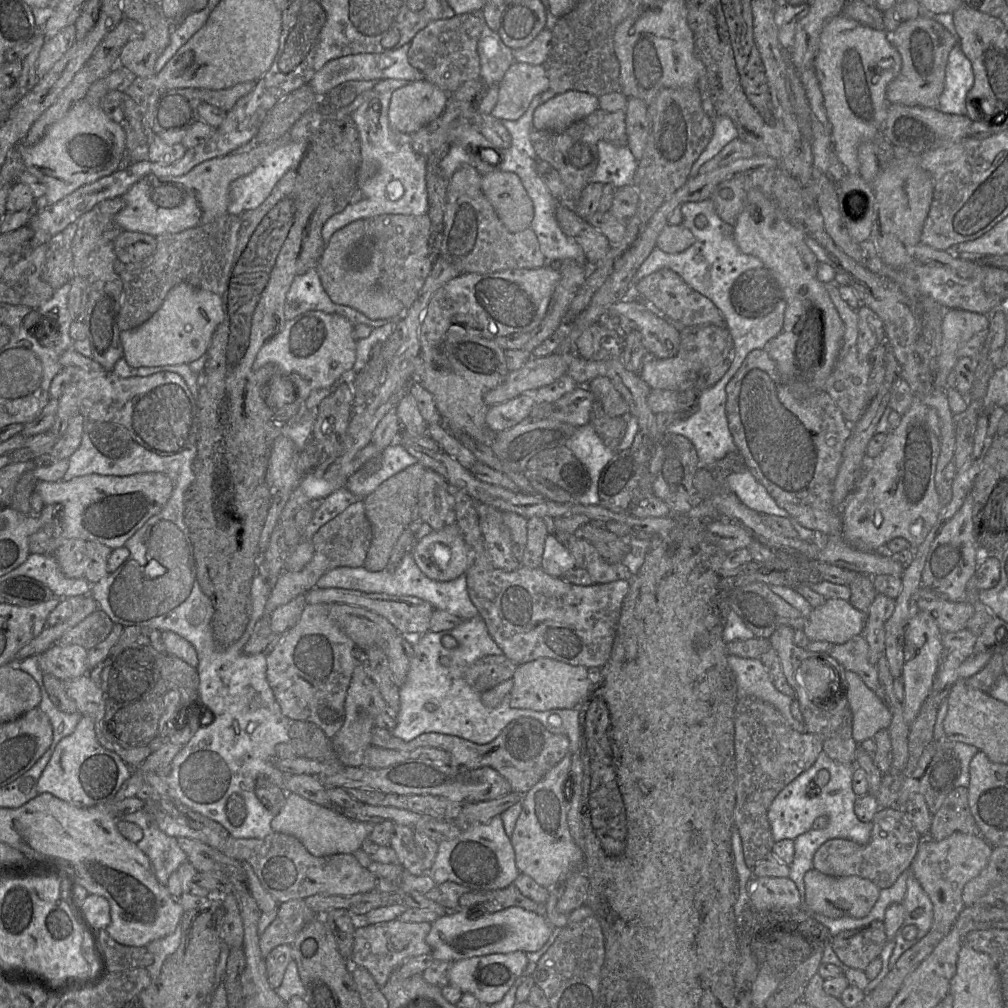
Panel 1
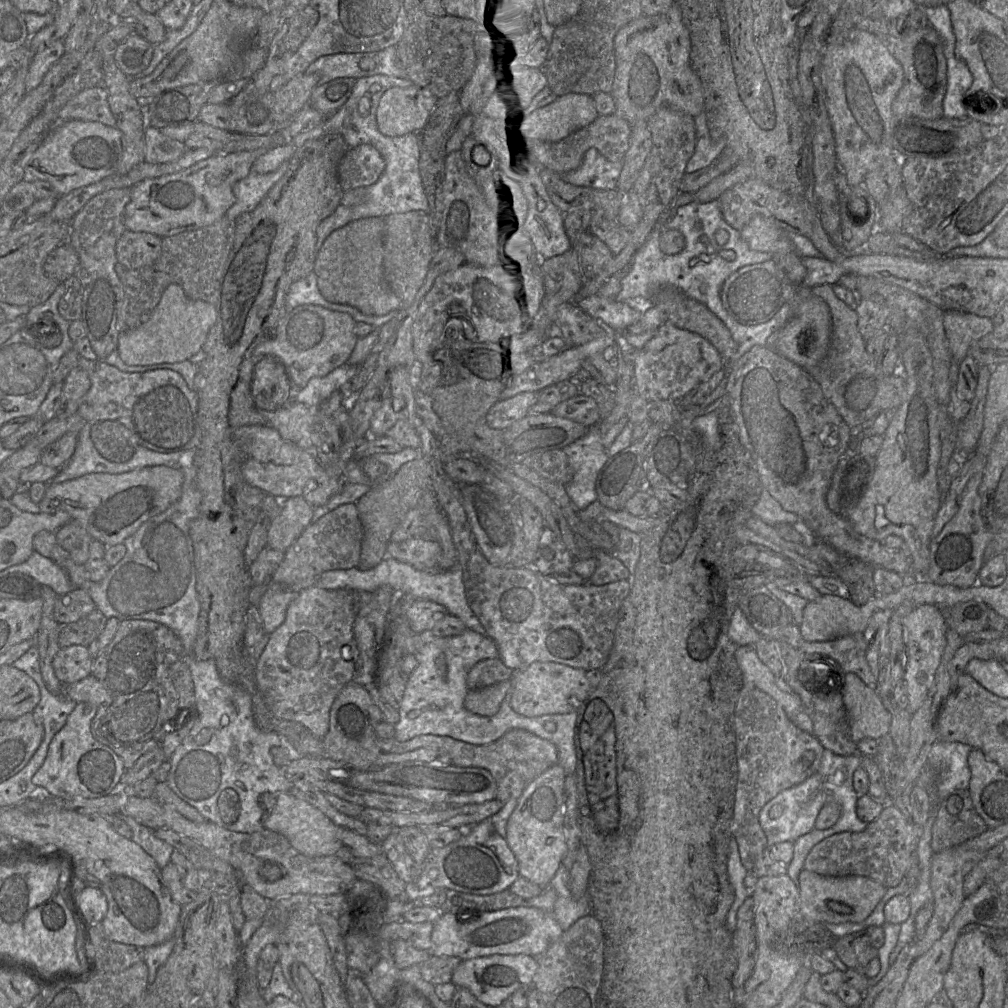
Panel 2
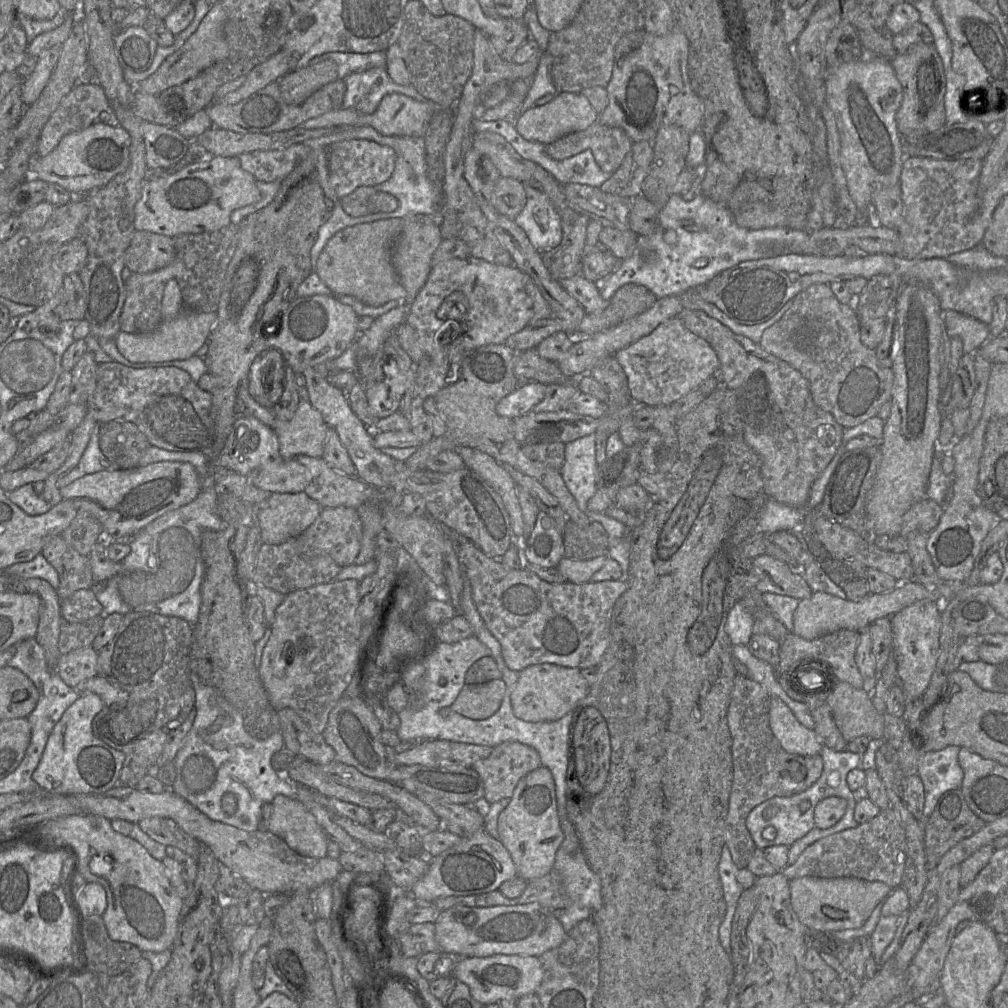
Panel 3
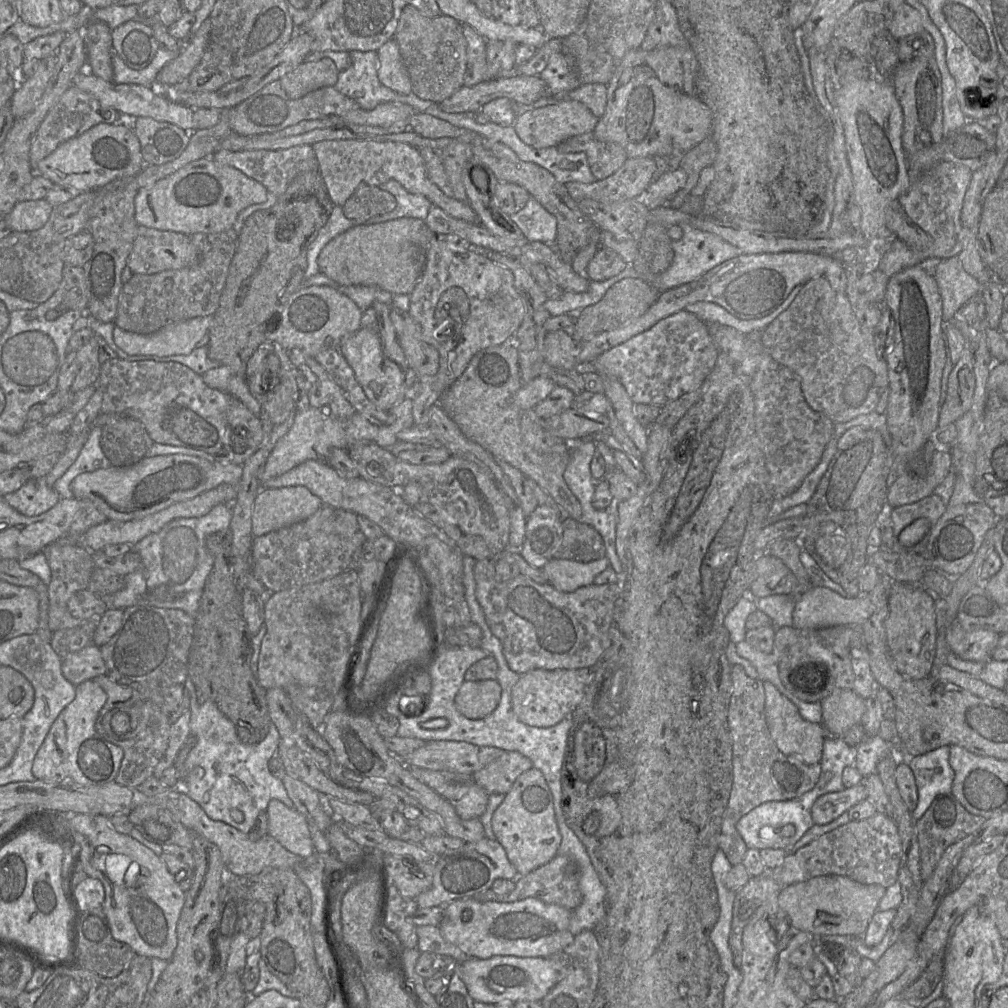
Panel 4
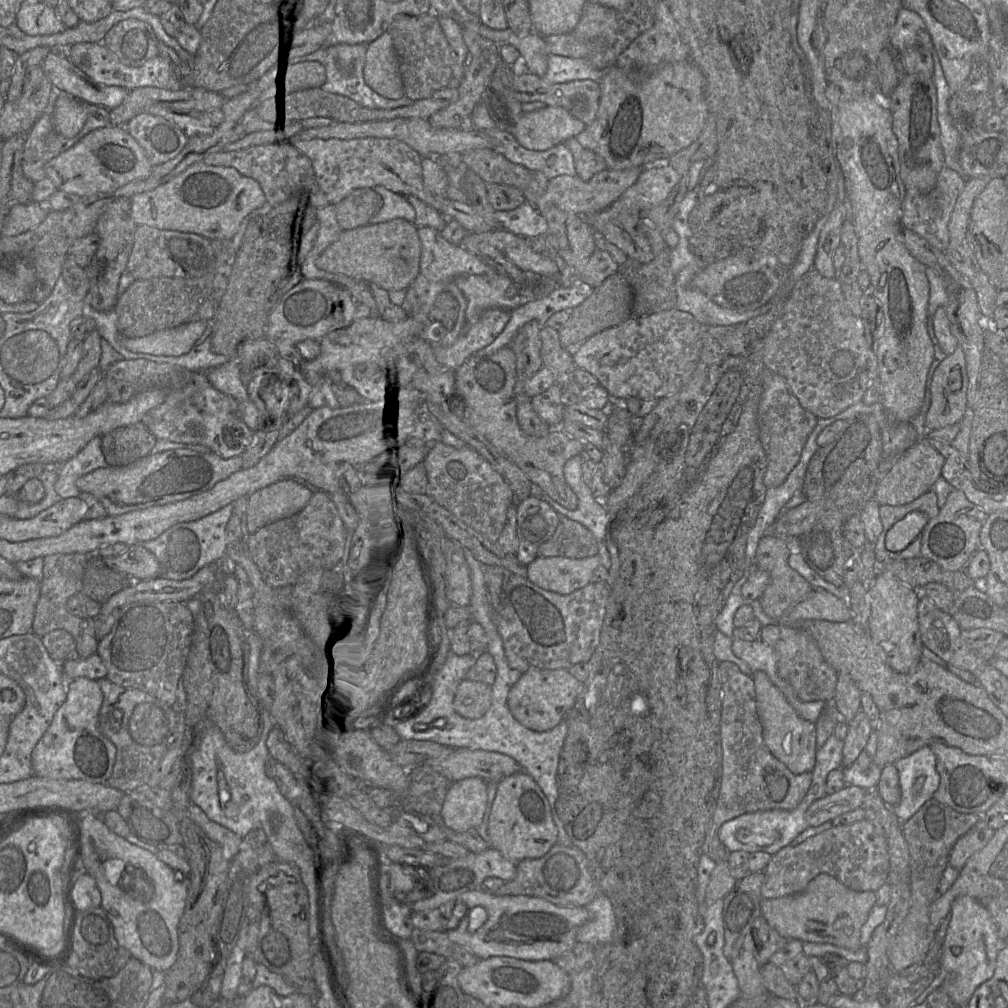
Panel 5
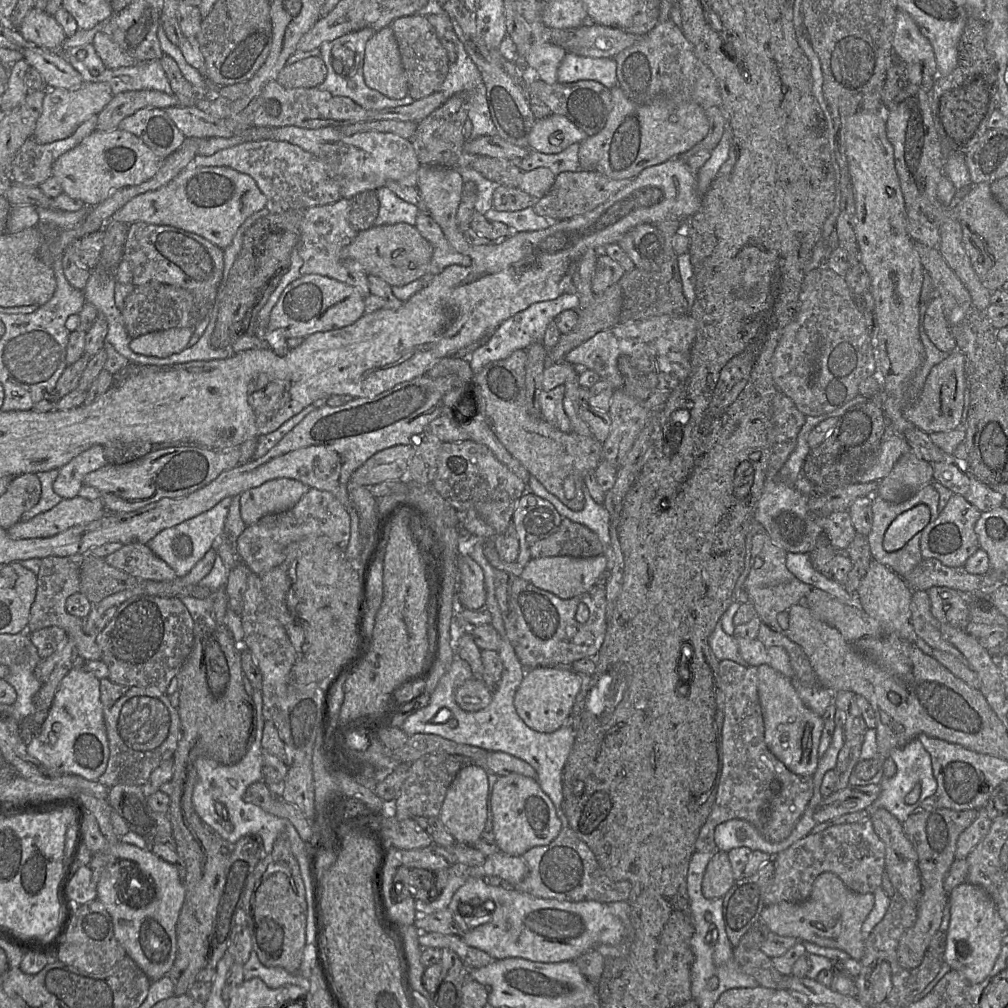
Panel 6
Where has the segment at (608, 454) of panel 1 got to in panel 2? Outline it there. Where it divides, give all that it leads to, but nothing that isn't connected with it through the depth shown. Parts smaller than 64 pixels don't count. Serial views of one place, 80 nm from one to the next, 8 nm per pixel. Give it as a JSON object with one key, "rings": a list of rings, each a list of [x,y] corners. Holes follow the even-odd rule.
{"rings":[[[599,422],[588,427],[587,433],[564,447],[573,475],[566,486],[567,494],[576,510],[585,510],[598,500],[596,480],[609,459],[602,444]]]}

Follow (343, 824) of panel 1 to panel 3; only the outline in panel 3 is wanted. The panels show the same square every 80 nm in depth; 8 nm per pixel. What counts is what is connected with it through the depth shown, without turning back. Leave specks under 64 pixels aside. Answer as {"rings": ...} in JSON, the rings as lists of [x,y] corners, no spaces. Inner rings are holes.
{"rings":[[[279,794],[274,797],[272,807],[268,831],[302,856],[327,857],[328,838],[301,802]]]}

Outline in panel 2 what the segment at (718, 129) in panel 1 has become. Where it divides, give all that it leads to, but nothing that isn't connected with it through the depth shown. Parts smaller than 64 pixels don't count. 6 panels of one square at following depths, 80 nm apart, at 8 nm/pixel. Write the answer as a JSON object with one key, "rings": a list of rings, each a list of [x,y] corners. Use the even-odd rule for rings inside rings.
{"rings":[[[703,113],[694,118],[696,129],[696,145],[692,157],[689,159],[685,171],[692,173],[703,169],[715,162],[726,149],[726,138],[713,140],[710,137],[706,117]]]}

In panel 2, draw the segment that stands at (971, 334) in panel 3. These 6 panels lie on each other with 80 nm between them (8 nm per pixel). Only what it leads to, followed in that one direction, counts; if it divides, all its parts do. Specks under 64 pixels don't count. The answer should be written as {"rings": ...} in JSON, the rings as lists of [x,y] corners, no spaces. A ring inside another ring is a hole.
{"rings":[[[944,311],[943,325],[954,361],[960,363],[971,345],[992,332],[992,320],[976,314],[958,311]]]}

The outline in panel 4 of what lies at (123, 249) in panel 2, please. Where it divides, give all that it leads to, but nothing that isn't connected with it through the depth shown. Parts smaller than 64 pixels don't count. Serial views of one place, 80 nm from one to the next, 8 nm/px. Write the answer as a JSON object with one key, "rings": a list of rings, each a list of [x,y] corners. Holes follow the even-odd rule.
{"rings":[[[139,226],[126,265],[134,274],[156,274],[193,264],[197,249],[185,234]]]}

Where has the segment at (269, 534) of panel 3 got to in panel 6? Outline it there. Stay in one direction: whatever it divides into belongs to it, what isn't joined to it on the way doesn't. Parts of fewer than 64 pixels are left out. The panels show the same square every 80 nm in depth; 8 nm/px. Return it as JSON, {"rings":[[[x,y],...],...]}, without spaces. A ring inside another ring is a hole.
{"rings":[[[289,478],[267,481],[240,495],[240,515],[246,526],[268,514],[292,508],[310,488]]]}

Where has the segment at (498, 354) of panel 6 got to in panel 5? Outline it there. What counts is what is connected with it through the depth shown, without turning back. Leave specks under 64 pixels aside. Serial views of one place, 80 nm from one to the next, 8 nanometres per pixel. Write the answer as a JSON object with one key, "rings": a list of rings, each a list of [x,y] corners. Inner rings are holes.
{"rings":[[[575,280],[570,286],[557,285],[552,290],[541,286],[535,298],[511,312],[509,322],[496,339],[473,355],[487,355],[511,346],[514,337],[527,322],[536,320],[543,328],[555,313],[574,310],[594,292],[595,288],[582,280]]]}

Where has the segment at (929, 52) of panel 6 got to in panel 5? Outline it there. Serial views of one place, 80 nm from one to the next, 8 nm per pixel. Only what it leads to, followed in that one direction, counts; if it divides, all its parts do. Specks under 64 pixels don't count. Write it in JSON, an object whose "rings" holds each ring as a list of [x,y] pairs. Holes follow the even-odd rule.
{"rings":[[[902,7],[897,14],[889,43],[899,52],[916,46],[921,46],[930,52],[934,49],[931,37],[921,17],[905,7]]]}

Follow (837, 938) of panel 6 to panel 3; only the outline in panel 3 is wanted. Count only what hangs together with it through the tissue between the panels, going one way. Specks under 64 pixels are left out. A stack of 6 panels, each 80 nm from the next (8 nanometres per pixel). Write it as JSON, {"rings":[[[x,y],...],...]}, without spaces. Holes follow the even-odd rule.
{"rings":[[[804,876],[790,881],[791,904],[799,920],[810,929],[831,933],[863,926],[876,906],[883,902],[892,890],[883,882],[855,877]]]}

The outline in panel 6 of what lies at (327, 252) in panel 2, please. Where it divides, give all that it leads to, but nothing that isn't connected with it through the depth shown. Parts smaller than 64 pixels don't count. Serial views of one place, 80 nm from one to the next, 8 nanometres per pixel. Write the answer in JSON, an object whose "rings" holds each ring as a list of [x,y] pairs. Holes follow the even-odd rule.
{"rings":[[[397,223],[372,226],[359,231],[353,242],[342,251],[342,258],[351,260],[365,273],[375,275],[390,286],[404,286],[422,278],[428,270],[433,246],[417,231],[415,225]]]}

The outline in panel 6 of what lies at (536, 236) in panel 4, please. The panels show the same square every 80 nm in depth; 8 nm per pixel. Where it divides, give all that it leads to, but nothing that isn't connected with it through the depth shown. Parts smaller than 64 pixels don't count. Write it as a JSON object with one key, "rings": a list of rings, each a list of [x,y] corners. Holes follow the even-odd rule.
{"rings":[[[532,205],[525,209],[513,212],[498,212],[491,208],[483,215],[489,221],[505,224],[511,232],[543,230],[551,224],[551,220],[538,216]]]}

